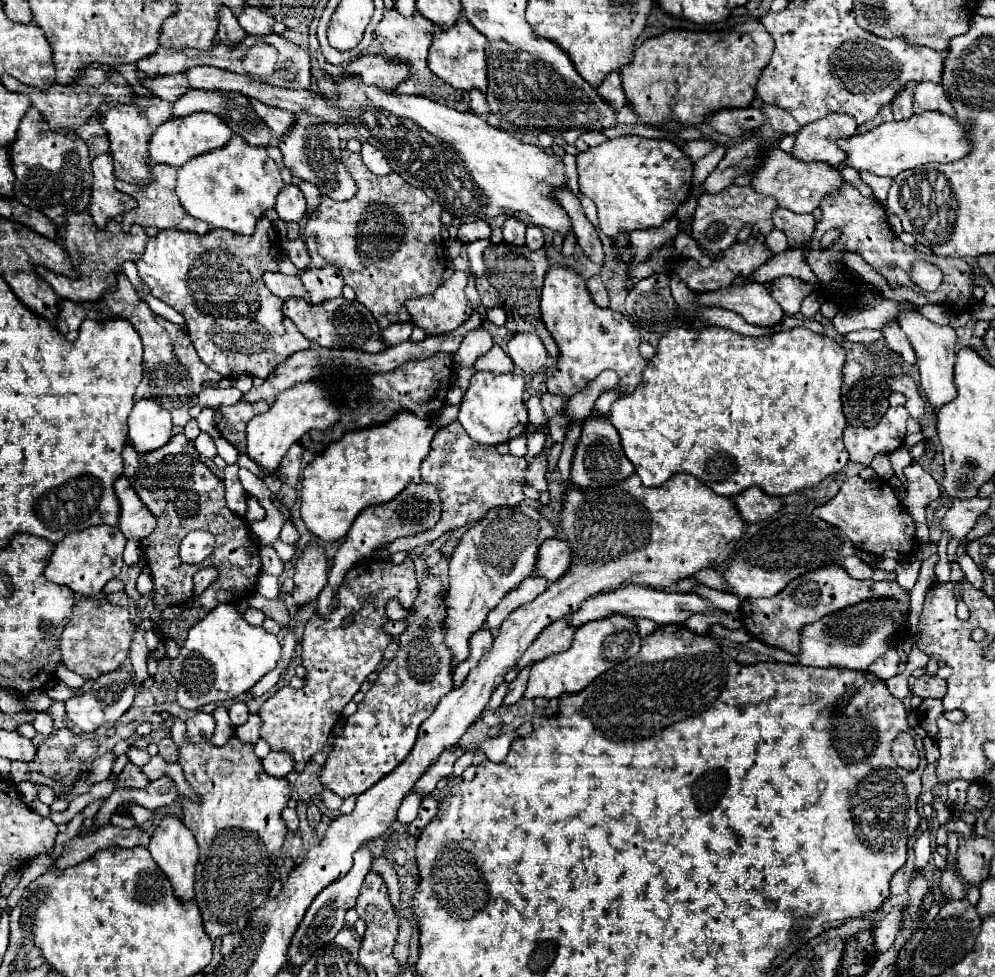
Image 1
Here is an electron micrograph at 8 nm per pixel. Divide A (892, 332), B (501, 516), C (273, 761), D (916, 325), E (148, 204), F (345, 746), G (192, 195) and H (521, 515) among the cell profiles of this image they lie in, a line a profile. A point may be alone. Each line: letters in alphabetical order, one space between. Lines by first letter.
A
B H
C
D
E
F
G

